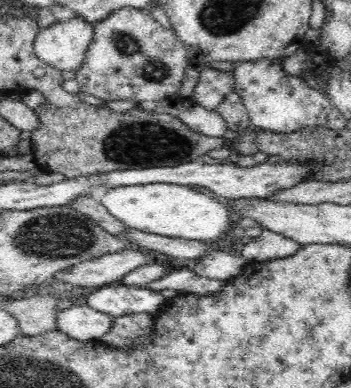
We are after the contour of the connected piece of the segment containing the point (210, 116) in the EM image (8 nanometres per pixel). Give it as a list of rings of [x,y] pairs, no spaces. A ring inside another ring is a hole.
[[[165,97],[161,100],[138,102],[135,110],[171,114],[183,121],[191,130],[205,136],[223,137],[228,126],[215,109],[206,109],[191,97]]]

